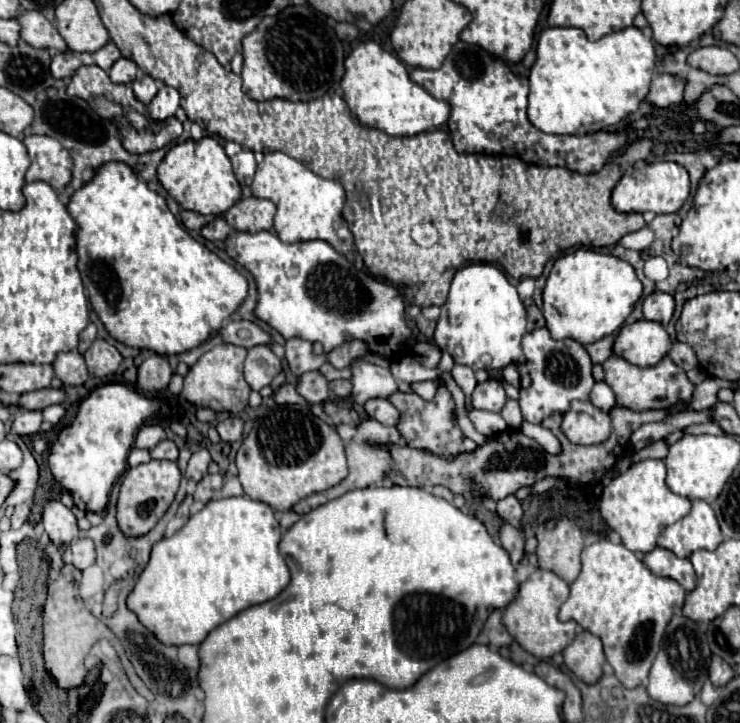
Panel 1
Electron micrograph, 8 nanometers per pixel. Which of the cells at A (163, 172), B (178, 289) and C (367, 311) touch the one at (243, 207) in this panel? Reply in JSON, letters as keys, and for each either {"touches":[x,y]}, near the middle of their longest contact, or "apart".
{"A":{"touches":[232,206]},"B":"apart","C":{"touches":[253,231]}}

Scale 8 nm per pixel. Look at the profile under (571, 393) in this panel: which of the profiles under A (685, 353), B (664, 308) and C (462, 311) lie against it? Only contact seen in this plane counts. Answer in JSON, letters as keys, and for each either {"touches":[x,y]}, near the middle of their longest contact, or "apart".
{"A":"apart","B":"apart","C":{"touches":[521,347]}}

